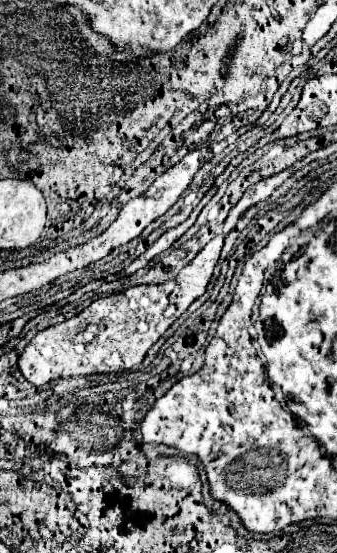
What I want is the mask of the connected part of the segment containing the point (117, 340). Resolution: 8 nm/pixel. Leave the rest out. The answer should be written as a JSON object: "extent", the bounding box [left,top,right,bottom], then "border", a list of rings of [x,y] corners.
{"extent":[17,184,281,386],"border":[[[255,184],[251,186],[241,200],[231,208],[223,232],[217,234],[195,258],[191,264],[187,264],[175,280],[169,280],[165,284],[141,284],[127,288],[119,294],[103,296],[89,304],[81,314],[49,326],[23,348],[19,354],[17,366],[21,374],[35,386],[43,386],[47,382],[69,378],[69,376],[81,376],[81,374],[101,374],[101,372],[123,372],[137,366],[147,350],[163,336],[163,332],[205,292],[209,278],[213,274],[213,268],[219,260],[219,252],[225,240],[225,234],[235,228],[239,216],[253,204],[265,200],[277,186],[281,184]]]}

